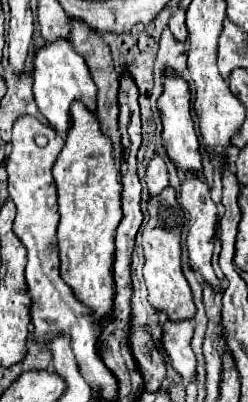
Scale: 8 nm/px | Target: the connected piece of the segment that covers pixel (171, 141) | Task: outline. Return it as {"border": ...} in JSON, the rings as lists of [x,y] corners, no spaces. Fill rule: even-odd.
{"border":[[[166,69],[164,73],[164,85],[162,85],[162,95],[158,99],[158,109],[162,117],[162,143],[166,147],[168,157],[180,167],[180,169],[190,169],[190,171],[200,171],[202,169],[202,159],[200,159],[200,143],[194,131],[194,121],[190,115],[190,91],[188,83],[182,75],[178,75],[172,69]]]}

